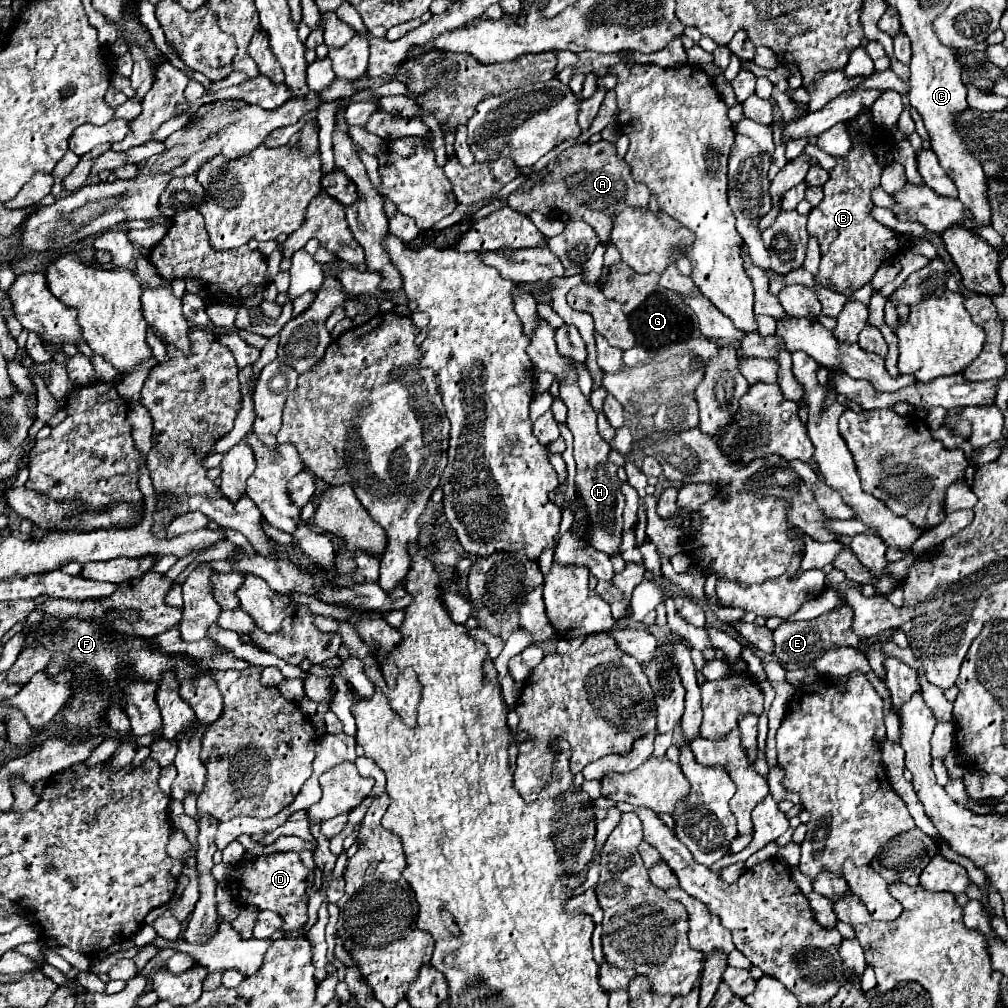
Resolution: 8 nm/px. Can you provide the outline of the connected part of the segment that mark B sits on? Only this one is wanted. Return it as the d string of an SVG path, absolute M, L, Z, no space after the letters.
M874 126L870 132L866 132L866 138L862 142L852 144L848 156L836 158L836 166L830 170L830 178L822 186L824 200L808 214L806 230L818 240L822 252L820 272L816 280L820 286L832 288L834 292L840 292L844 296L850 296L854 290L870 282L870 278L882 264L892 262L904 250L904 246L900 244L900 234L876 222L876 218L872 216L872 190L880 186L880 174L884 170L878 160L876 148L892 146L890 140L892 136L886 130Z

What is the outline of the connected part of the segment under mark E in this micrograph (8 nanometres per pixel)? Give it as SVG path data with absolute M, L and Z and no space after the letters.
M842 604L842 606L838 606L838 610L832 610L830 614L822 614L814 620L784 622L774 630L774 644L776 644L774 656L782 664L814 666L814 660L818 660L822 654L826 654L828 650L832 650L836 646L854 646L854 648L858 648L860 638L854 634L850 620L852 620L852 608L848 604Z

